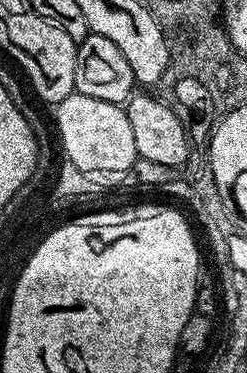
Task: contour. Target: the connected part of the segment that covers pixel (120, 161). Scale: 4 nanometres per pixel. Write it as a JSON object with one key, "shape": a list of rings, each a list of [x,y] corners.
{"shape":[[[76,92],[58,103],[56,110],[59,110],[55,114],[55,122],[59,125],[63,154],[77,168],[99,176],[122,176],[134,164],[137,155],[133,144],[133,128],[129,128],[129,116],[122,105]]]}

